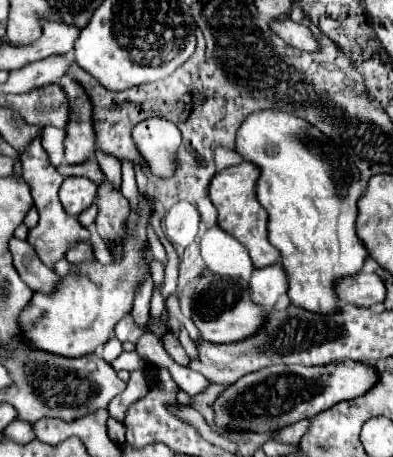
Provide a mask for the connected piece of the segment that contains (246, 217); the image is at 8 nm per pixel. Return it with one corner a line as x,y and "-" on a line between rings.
248,160
230,166
222,172
218,172
210,186
208,186
208,196
212,200
212,204
218,210
218,224
224,232
228,232
230,236
234,236
250,254
252,264
256,268
266,268
278,262
280,252
270,246
268,242
268,214
262,208
262,204
256,198
256,182
260,178
260,168
256,164
250,164

